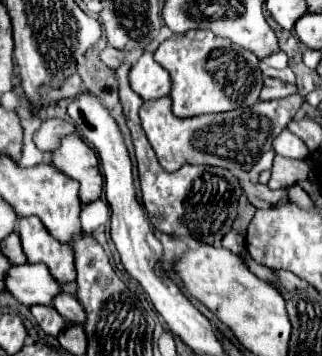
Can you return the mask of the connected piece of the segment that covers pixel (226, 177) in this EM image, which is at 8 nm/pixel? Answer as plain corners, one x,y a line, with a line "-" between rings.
124,63
118,67
116,77
120,83
120,101
124,107
126,123
134,139
136,149
136,161
138,161
138,177
140,177
140,189
142,189
142,201
146,207
150,223
168,235
192,235
202,243
214,245
218,243
230,229
236,219
238,209
238,197
244,193
238,177
230,169
222,169
222,201
220,201
220,169
208,167
208,165
184,165
176,173
168,173
160,167
156,153
152,145
148,143
144,129
140,125
138,109
142,107
142,97
136,95
128,83
128,71
130,63

